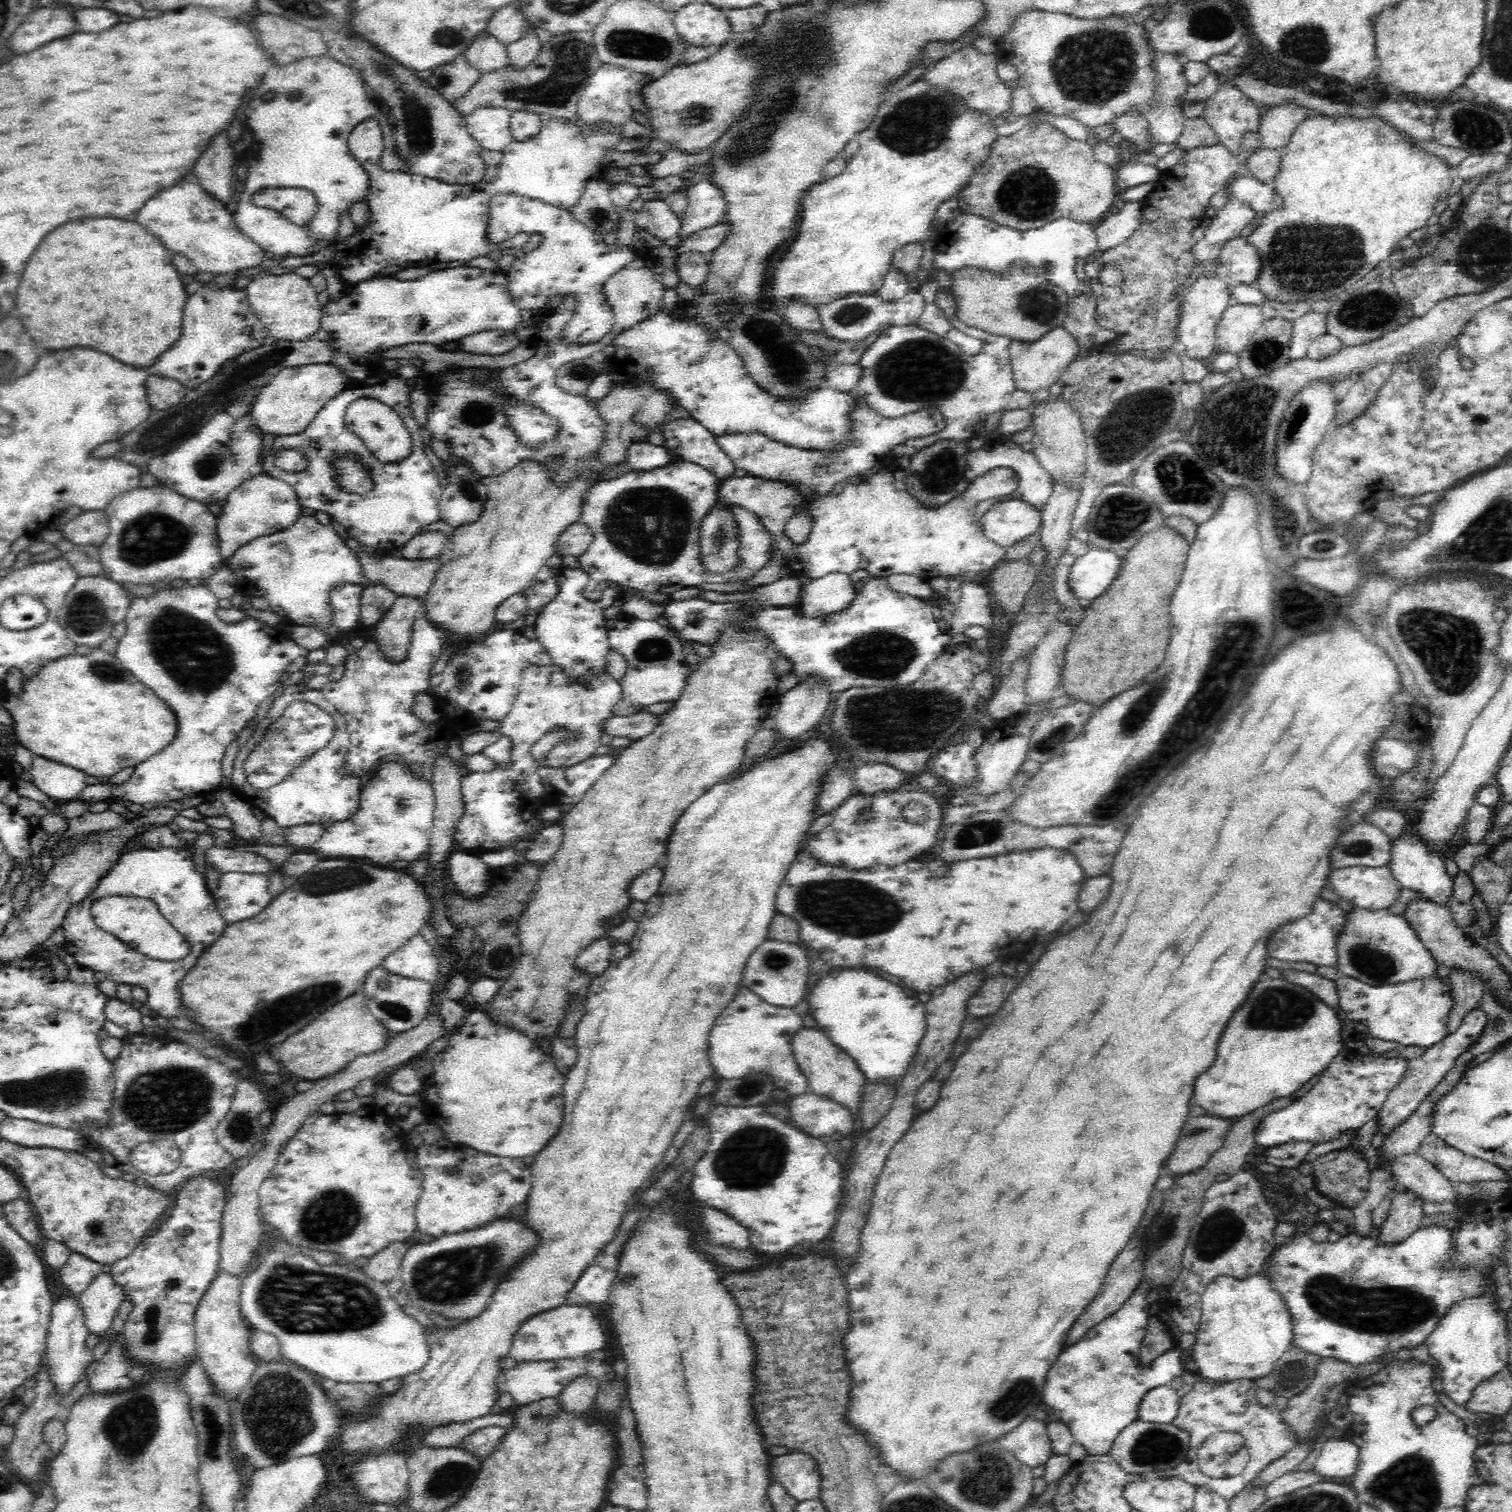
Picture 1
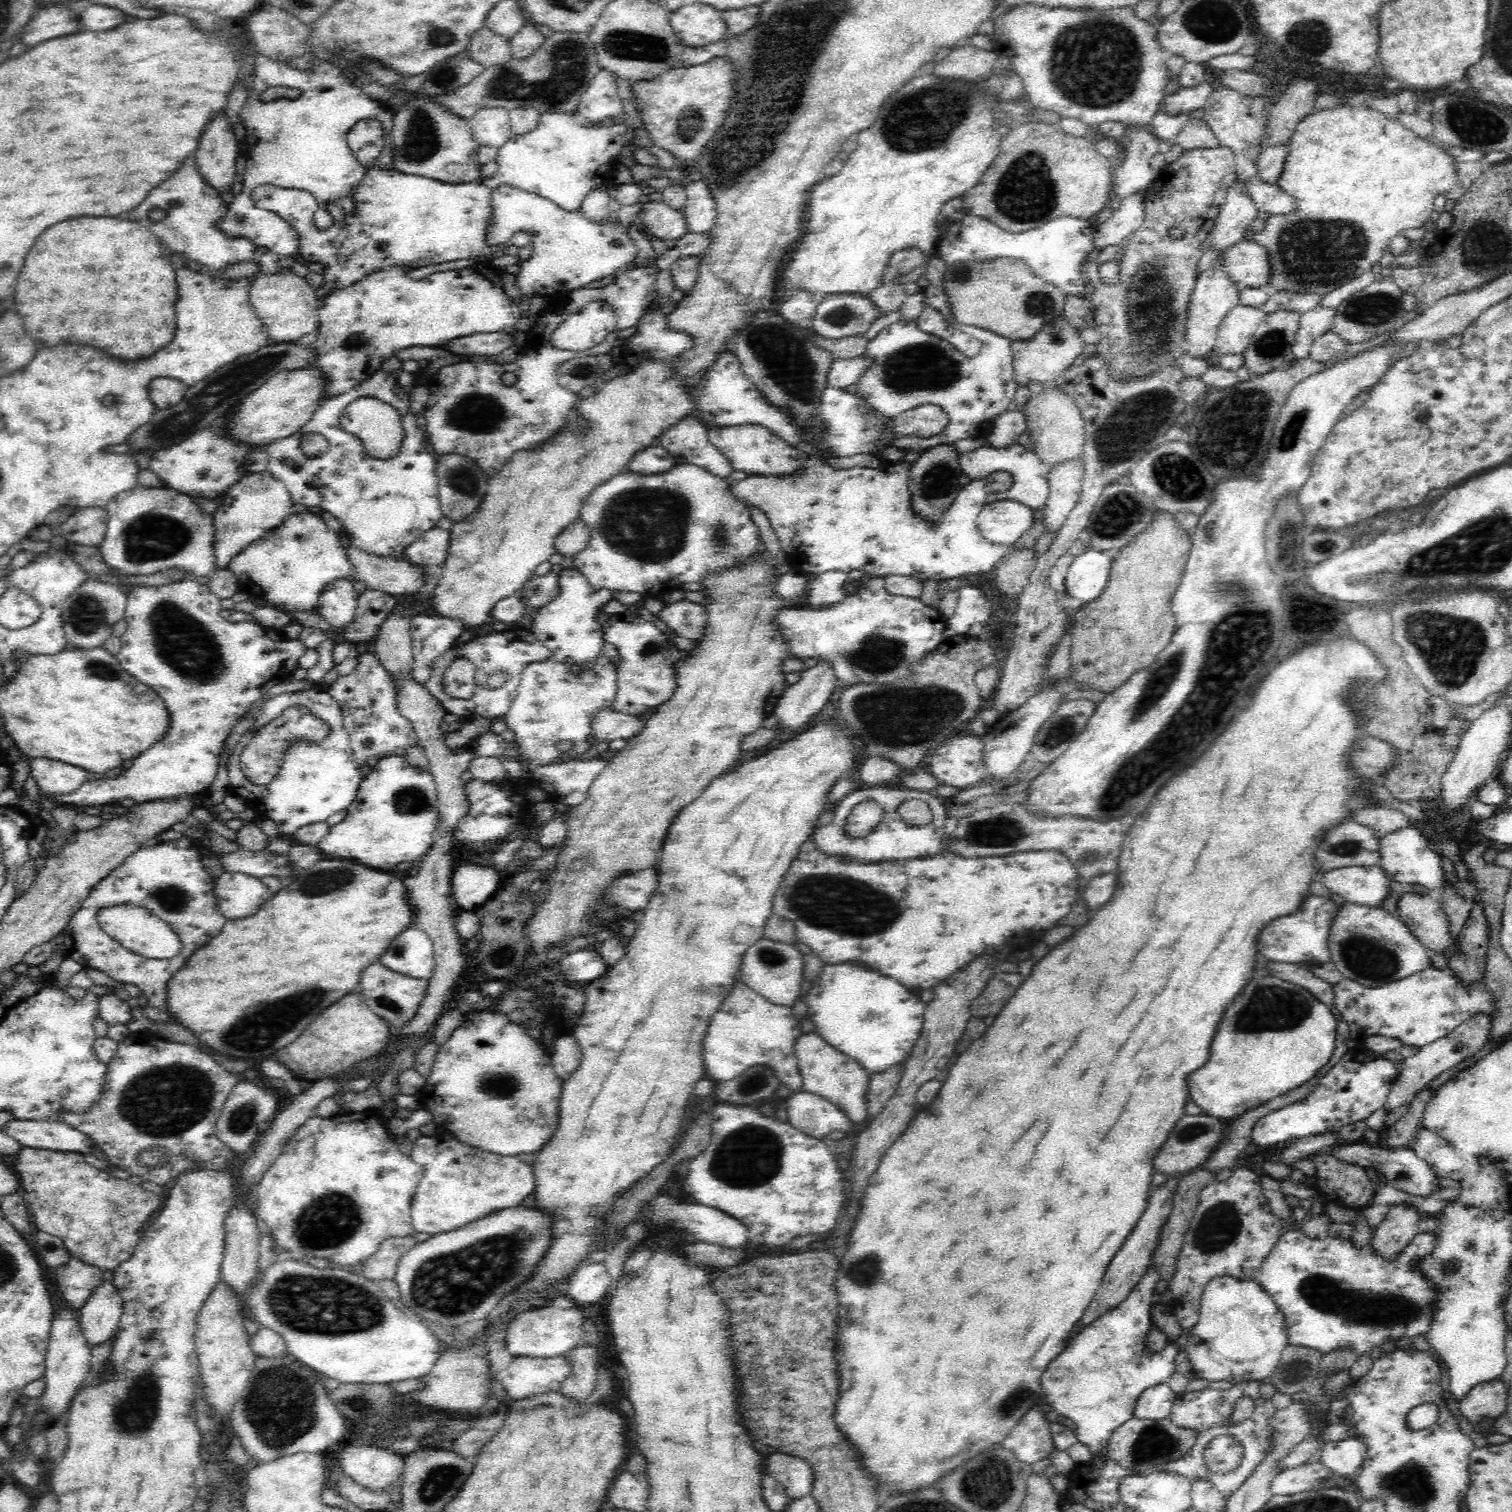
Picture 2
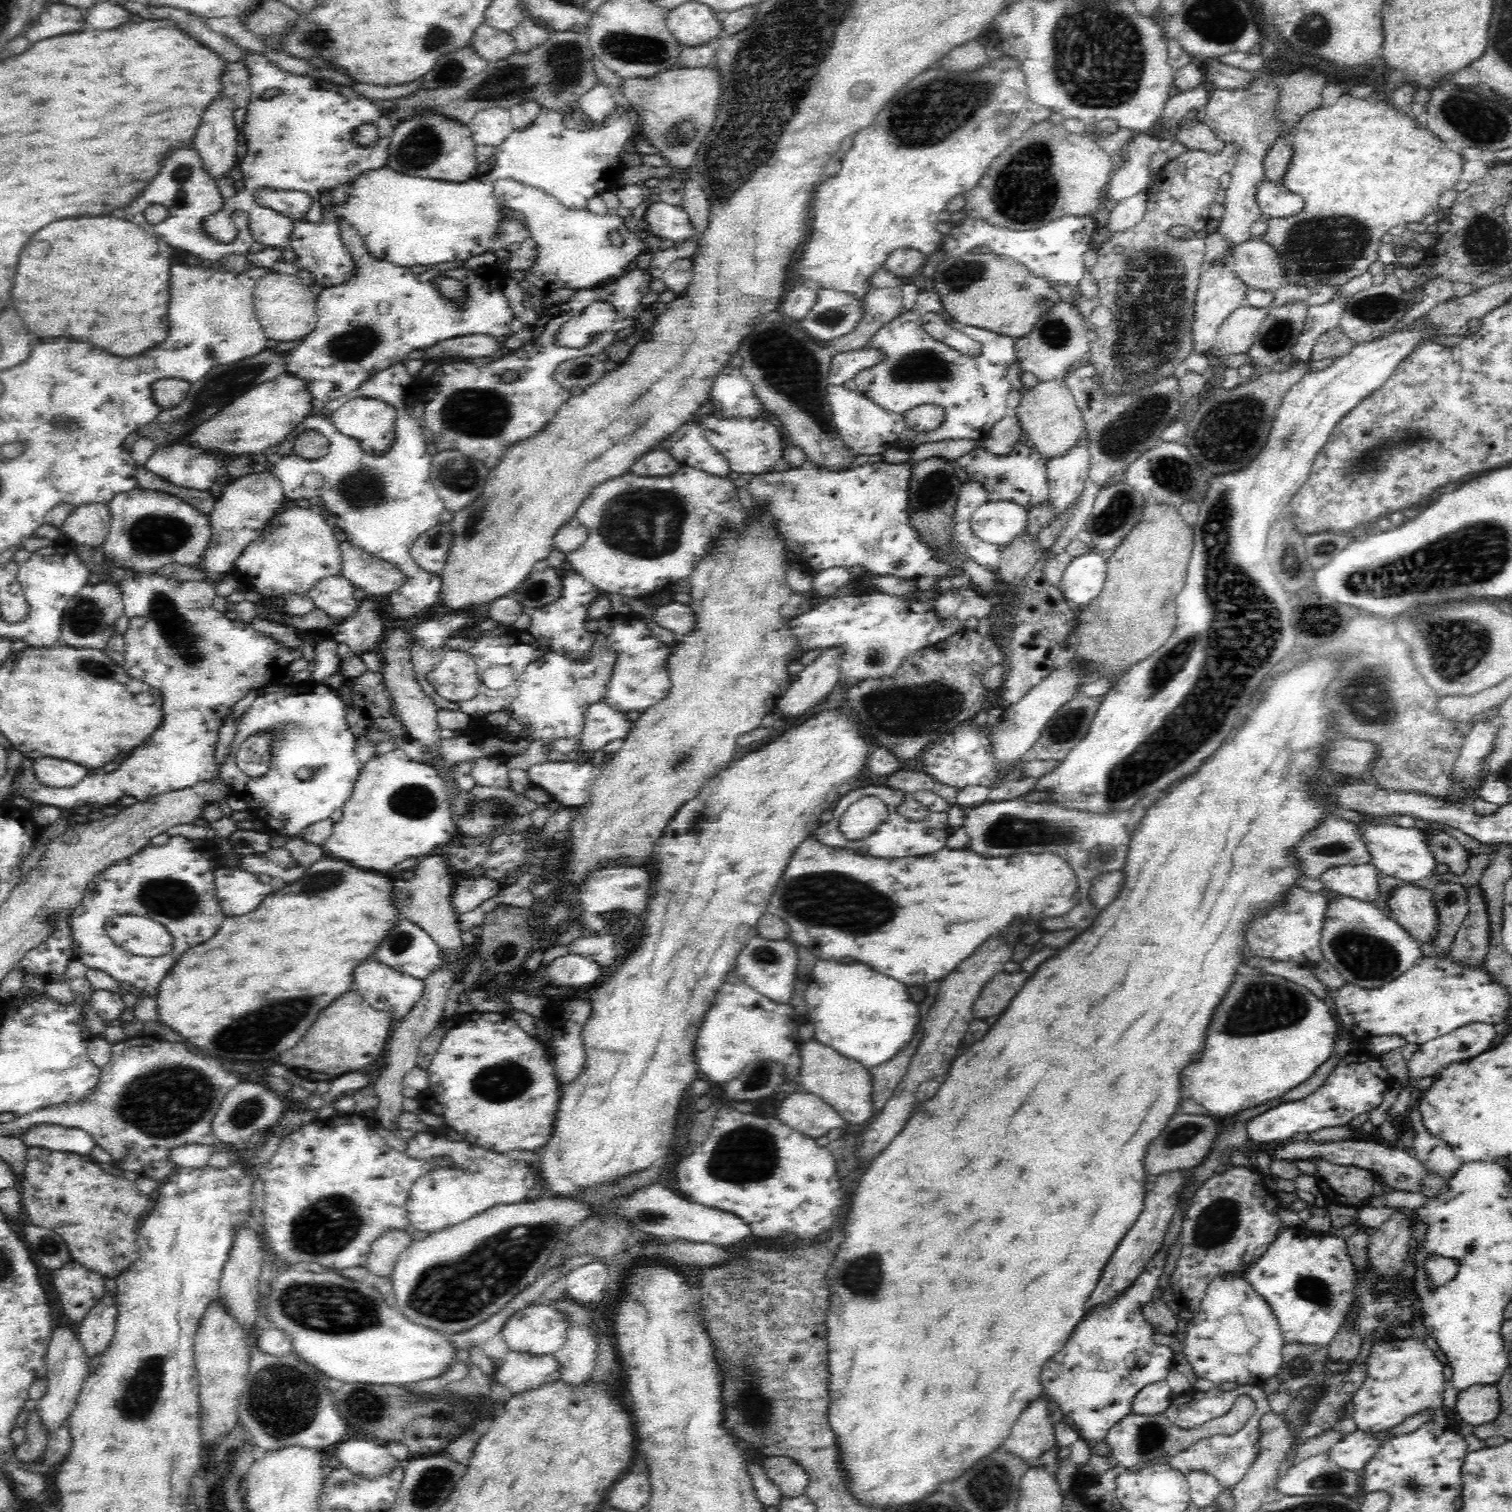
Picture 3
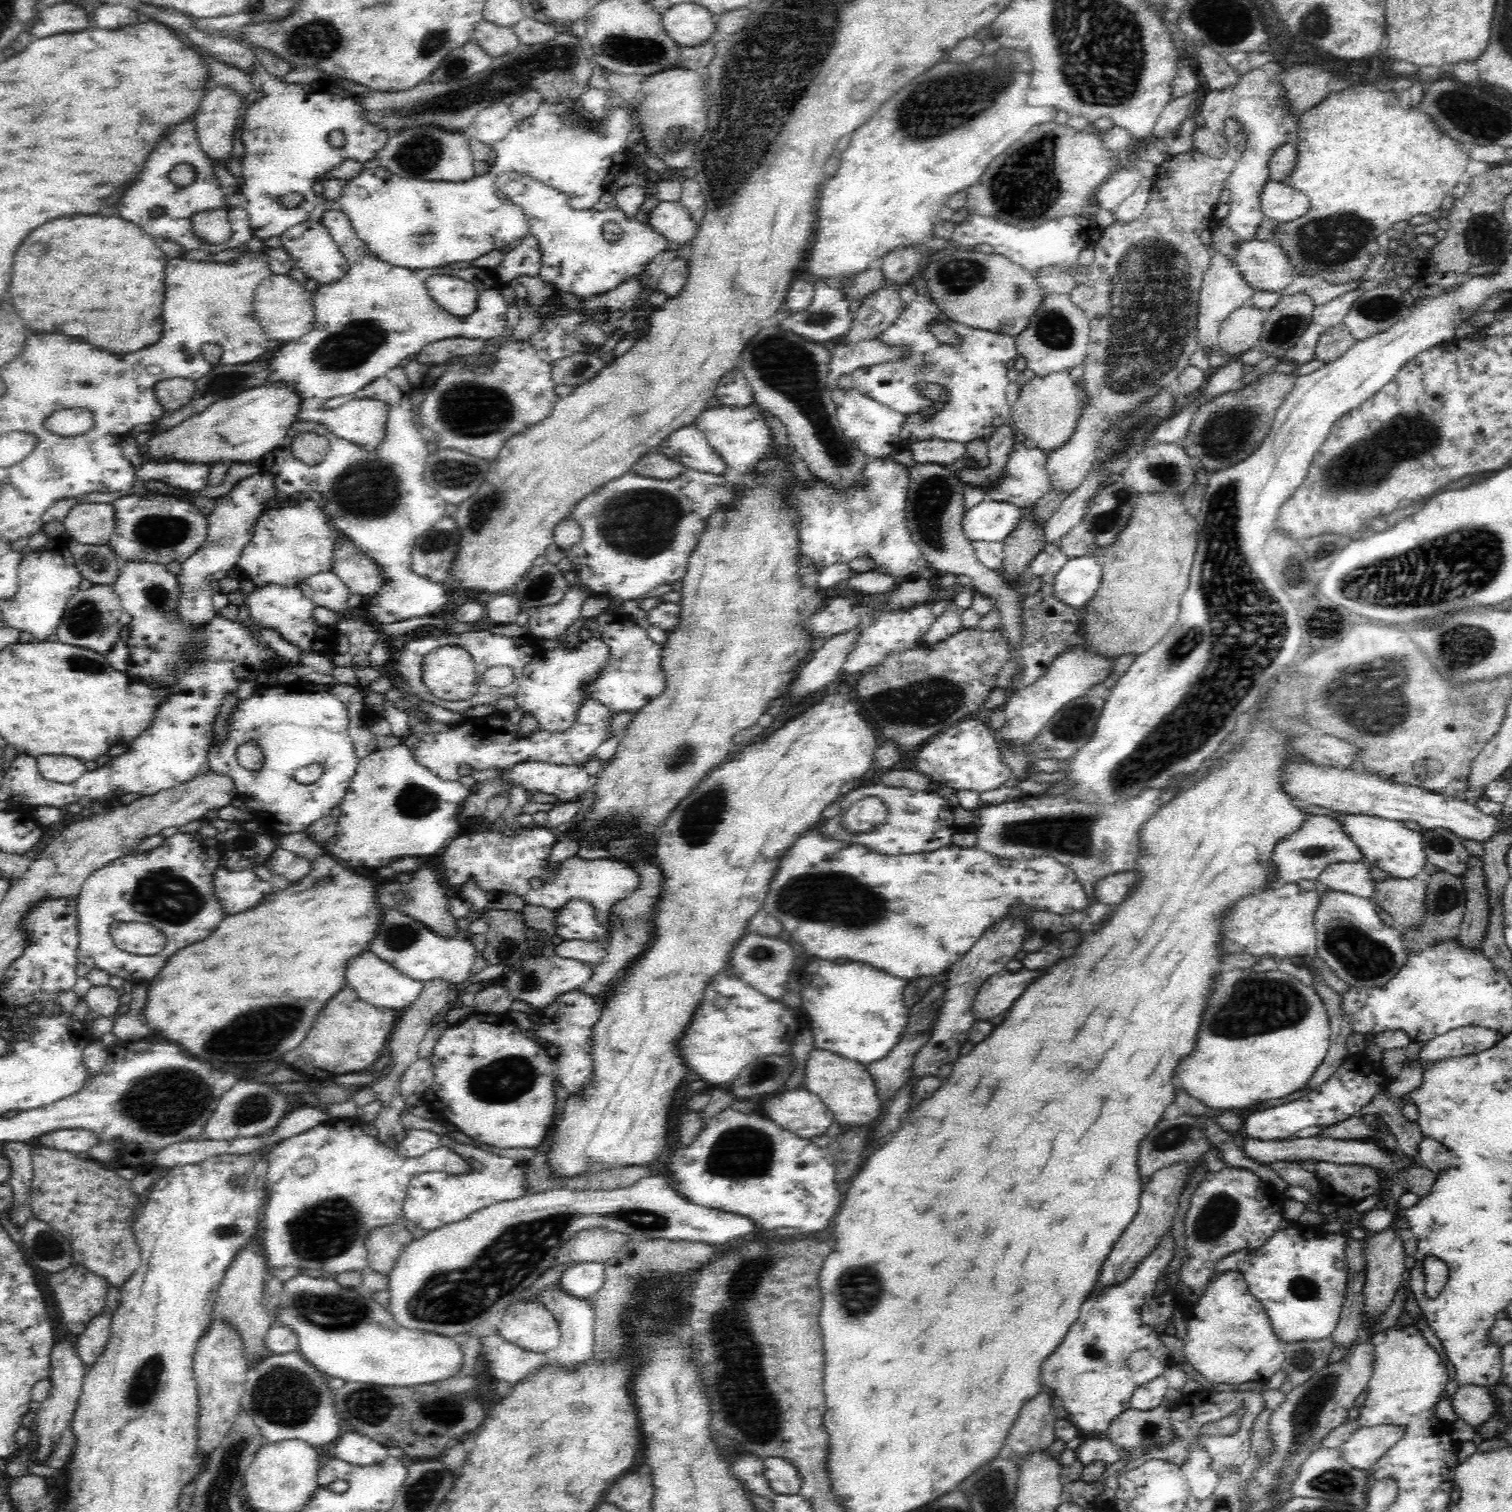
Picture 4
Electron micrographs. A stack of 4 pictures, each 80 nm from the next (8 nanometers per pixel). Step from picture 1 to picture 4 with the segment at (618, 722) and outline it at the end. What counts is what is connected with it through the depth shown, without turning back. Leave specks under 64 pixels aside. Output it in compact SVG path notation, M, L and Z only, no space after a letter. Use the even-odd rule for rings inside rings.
M584 697L581 700L579 707L575 710L575 717L573 718L573 723L567 729L562 729L559 731L546 729L546 727L539 727L538 730L532 730L532 732L524 732L520 724L514 724L514 722L510 722L510 718L508 717L508 712L504 712L504 711L495 711L493 713L490 713L487 716L482 716L482 717L464 716L464 718L460 722L450 723L448 725L448 730L446 730L446 732L440 732L440 733L431 732L430 734L424 734L424 736L420 737L418 740L418 743L416 744L416 746L414 746L413 755L415 756L415 759L419 762L420 765L426 766L426 768L428 768L429 771L433 772L436 776L439 776L440 778L446 779L449 781L458 780L462 776L462 774L458 772L458 768L460 768L462 764L468 764L468 766L472 766L472 768L474 768L475 770L482 770L482 771L488 770L490 768L496 768L499 770L510 769L515 764L518 764L521 762L528 762L528 761L549 762L549 763L554 763L558 765L584 765L593 757L593 754L595 753L597 746L601 742L604 742L606 739L612 736L612 729L610 729L610 724L612 724L612 719L613 717L611 716L611 714L609 714L609 710L607 710L605 706L602 706L601 704L599 704L598 701L590 697Z

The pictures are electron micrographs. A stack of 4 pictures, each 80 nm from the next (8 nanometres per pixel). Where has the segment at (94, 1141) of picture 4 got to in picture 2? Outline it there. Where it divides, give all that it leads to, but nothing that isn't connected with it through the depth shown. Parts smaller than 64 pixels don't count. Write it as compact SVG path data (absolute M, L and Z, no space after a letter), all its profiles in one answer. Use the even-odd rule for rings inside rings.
M14 1119L10 1120L3 1129L8 1136L12 1136L17 1142L22 1144L22 1147L34 1147L57 1151L74 1151L84 1155L91 1154L93 1150L90 1148L93 1142L87 1137L85 1132L76 1130L63 1122L56 1120L28 1120Z

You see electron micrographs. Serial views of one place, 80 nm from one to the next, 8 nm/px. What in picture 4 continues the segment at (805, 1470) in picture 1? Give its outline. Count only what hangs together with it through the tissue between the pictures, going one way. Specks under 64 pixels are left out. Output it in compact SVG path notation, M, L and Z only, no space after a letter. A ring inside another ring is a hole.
M770 1457L763 1459L763 1476L773 1495L798 1494L802 1481L791 1462L785 1458Z

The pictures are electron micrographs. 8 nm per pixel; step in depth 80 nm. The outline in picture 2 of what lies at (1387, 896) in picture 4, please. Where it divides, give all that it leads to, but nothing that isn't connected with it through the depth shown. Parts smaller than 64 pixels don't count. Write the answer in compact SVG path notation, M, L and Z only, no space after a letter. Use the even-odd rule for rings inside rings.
M1406 892L1396 906L1396 915L1426 948L1444 951L1448 956L1453 953L1457 941L1449 938L1446 913L1437 894Z

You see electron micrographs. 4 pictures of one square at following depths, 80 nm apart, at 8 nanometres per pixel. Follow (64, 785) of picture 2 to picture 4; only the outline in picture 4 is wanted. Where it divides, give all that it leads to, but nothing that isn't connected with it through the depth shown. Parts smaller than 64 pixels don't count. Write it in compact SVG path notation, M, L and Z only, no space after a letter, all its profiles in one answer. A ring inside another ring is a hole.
M43 754L37 757L42 777L56 782L71 783L86 772L86 761L68 754Z

